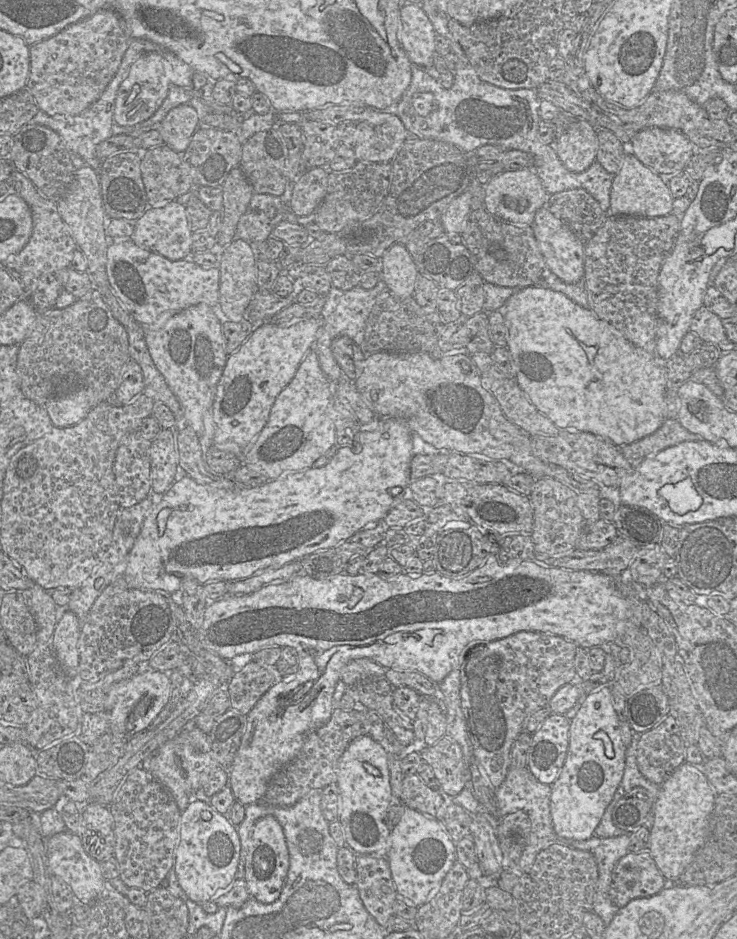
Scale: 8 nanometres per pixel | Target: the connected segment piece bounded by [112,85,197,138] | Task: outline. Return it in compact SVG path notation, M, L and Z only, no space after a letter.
M171 85L167 97L152 117L140 124L132 126L120 126L114 122L112 125L112 135L128 134L136 138L152 129L158 129L158 125L171 109L182 104L189 104L191 99L196 95L197 93L193 88Z

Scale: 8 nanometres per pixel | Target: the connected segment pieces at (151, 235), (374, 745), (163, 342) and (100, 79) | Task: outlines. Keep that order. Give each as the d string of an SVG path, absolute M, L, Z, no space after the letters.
M173 200L158 207L149 207L145 213L134 222L132 242L140 248L165 257L171 261L188 260L191 258L191 235L185 206Z
M366 735L353 740L338 763L336 785L339 789L339 821L346 844L355 855L384 855L386 857L392 830L388 820L388 811L393 797L386 751L371 736Z
M200 303L173 315L160 330L145 330L149 353L184 410L188 426L200 437L204 430L204 416L211 412L218 382L228 358L223 347L222 323L212 307Z
M104 8L63 29L47 40L29 47L30 72L26 83L39 110L50 116L75 116L94 104L117 73L131 41L120 15L111 8Z

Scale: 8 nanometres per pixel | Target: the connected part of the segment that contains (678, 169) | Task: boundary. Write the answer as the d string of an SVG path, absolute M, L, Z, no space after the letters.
M659 127L640 130L634 134L630 144L623 145L624 153L633 154L643 165L659 175L679 174L683 172L686 164L697 150L692 142L682 132Z

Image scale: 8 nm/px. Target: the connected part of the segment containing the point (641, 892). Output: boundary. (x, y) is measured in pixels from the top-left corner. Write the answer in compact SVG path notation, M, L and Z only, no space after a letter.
M648 851L629 852L612 871L610 898L618 908L622 908L633 899L659 893L665 886L666 879Z

